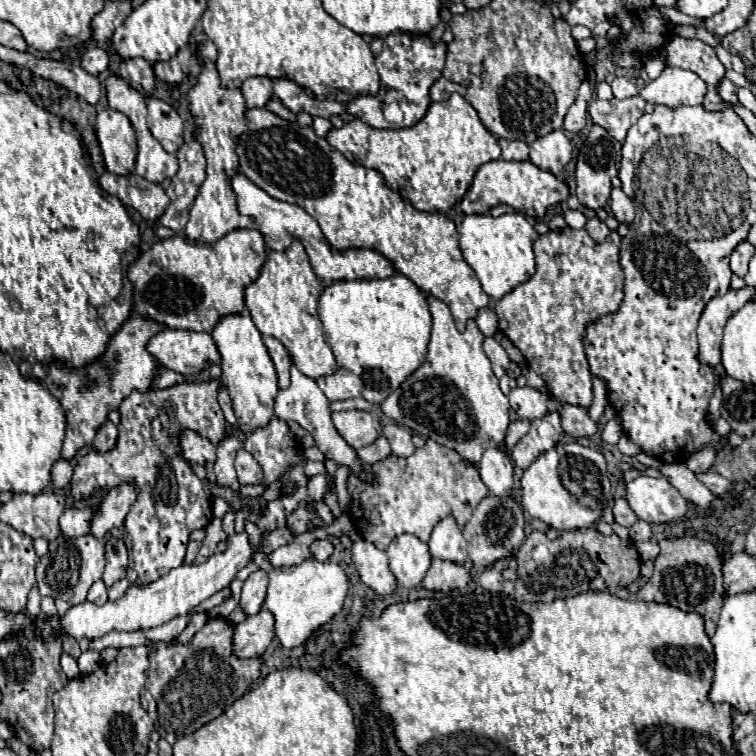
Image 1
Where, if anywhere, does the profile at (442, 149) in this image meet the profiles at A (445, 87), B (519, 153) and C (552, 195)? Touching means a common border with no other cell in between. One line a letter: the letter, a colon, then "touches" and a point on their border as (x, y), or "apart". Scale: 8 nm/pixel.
A: touches (449, 97)
B: touches (499, 147)
C: touches (473, 178)

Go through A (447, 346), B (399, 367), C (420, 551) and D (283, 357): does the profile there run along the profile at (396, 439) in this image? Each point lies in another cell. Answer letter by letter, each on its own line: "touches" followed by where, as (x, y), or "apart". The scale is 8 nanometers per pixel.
A: touches (402, 426)
B: apart
C: apart
D: apart

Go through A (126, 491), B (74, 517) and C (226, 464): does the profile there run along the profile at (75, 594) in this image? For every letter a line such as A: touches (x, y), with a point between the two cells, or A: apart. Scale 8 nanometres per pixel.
A: touches (95, 536)
B: touches (74, 536)
C: apart

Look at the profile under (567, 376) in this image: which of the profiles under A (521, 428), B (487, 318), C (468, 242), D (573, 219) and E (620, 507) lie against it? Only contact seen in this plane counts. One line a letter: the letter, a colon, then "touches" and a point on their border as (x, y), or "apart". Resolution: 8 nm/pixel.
A: apart
B: touches (495, 317)
C: touches (529, 278)
D: touches (574, 228)
E: apart

